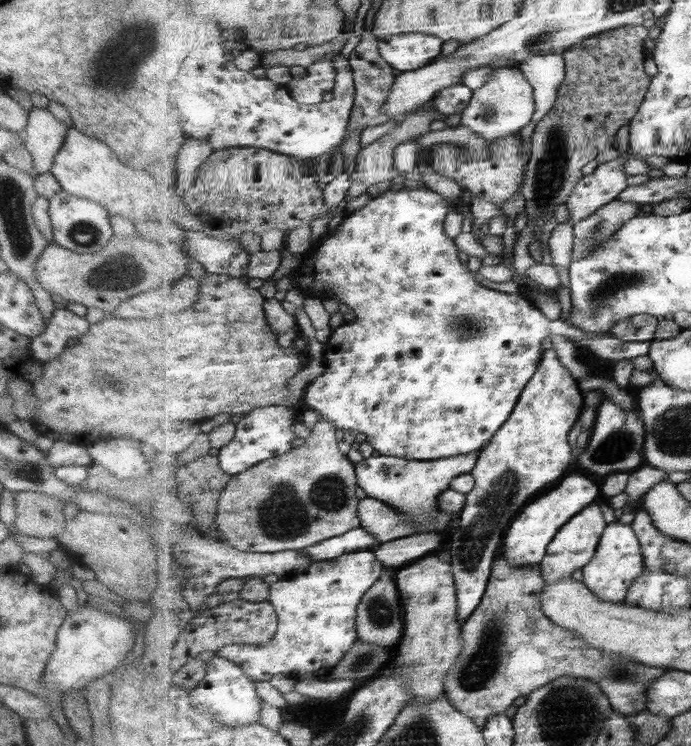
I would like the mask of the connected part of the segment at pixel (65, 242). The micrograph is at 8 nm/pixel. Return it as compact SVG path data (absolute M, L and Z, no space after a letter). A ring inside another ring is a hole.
M61 190L48 200L48 217L52 243L79 254L94 253L112 238L107 211L96 202L79 198Z

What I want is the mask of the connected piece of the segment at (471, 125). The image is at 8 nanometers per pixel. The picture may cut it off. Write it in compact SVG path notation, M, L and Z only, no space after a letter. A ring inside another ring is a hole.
M505 66L493 69L489 80L479 89L463 112L463 126L471 132L483 136L485 140L499 140L507 136L515 136L532 121L536 111L536 99L533 86L519 67Z

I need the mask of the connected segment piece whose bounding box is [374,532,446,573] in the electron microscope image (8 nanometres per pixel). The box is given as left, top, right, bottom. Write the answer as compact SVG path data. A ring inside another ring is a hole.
M437 532L415 533L413 536L400 538L379 545L374 551L377 560L385 568L392 568L395 573L411 567L419 558L431 555L439 546L446 546L443 536Z

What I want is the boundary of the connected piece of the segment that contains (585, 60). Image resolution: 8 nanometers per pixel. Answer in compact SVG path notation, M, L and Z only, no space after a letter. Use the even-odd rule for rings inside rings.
M623 26L616 30L609 30L603 34L597 34L573 45L562 55L566 60L567 77L559 88L555 107L549 111L546 118L538 122L532 138L531 161L527 163L525 173L525 185L521 187L521 193L525 197L526 226L533 227L534 242L529 245L529 253L538 263L543 262L541 251L541 231L545 222L555 220L554 210L557 204L565 205L569 196L583 179L583 166L593 162L597 154L604 152L609 147L615 148L617 144L617 132L629 124L635 114L639 112L652 86L652 76L646 71L647 51L645 40L649 36L649 30L645 26Z

